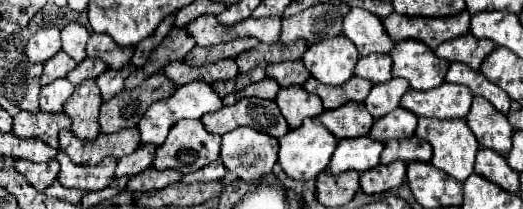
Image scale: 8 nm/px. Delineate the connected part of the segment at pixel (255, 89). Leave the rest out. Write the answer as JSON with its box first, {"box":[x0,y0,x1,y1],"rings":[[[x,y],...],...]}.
{"box":[235,78,279,100],"rings":[[[265,78],[265,80],[261,80],[261,82],[257,82],[257,84],[251,84],[249,88],[243,88],[241,92],[235,92],[235,98],[241,100],[241,98],[245,98],[245,96],[251,96],[251,98],[275,100],[277,92],[279,92],[279,84],[273,82],[273,80],[269,80],[269,78]]]}

